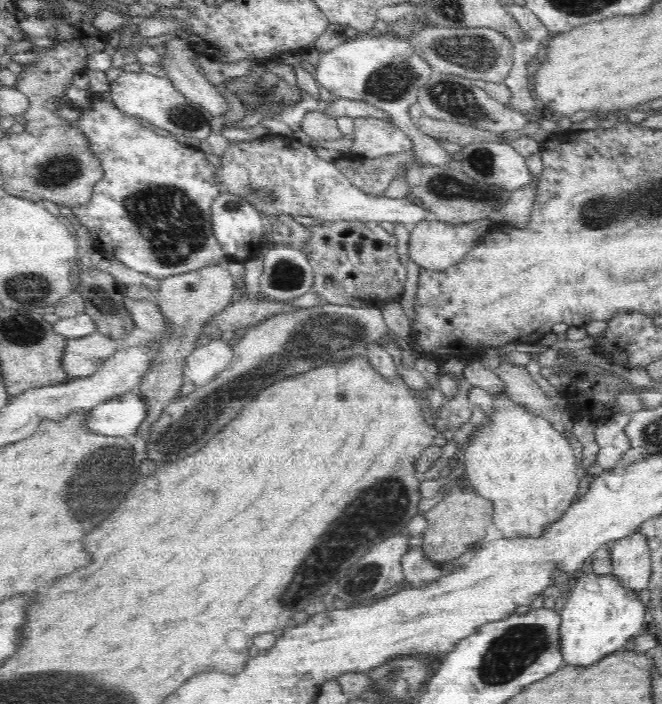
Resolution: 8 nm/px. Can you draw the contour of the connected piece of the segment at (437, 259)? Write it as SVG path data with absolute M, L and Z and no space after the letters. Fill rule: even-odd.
M429 218L410 227L409 258L422 268L444 271L459 263L463 256L478 244L478 240L495 227L496 222L490 219L480 219L468 224L446 224Z

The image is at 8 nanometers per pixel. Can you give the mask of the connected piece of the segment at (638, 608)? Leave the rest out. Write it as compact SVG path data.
M596 573L576 575L568 590L567 603L559 615L561 653L566 665L586 668L628 645L630 638L646 630L644 604L638 592L620 585L614 575Z

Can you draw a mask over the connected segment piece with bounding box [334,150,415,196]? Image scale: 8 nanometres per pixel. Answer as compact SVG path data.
M408 150L371 159L342 155L334 160L334 164L362 192L380 196L394 180L399 166L406 164L414 167L414 153L413 150Z

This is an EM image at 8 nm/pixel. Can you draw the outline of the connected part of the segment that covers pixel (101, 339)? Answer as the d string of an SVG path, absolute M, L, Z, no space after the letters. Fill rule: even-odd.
M100 332L68 339L61 364L69 379L93 376L116 350L114 340Z

